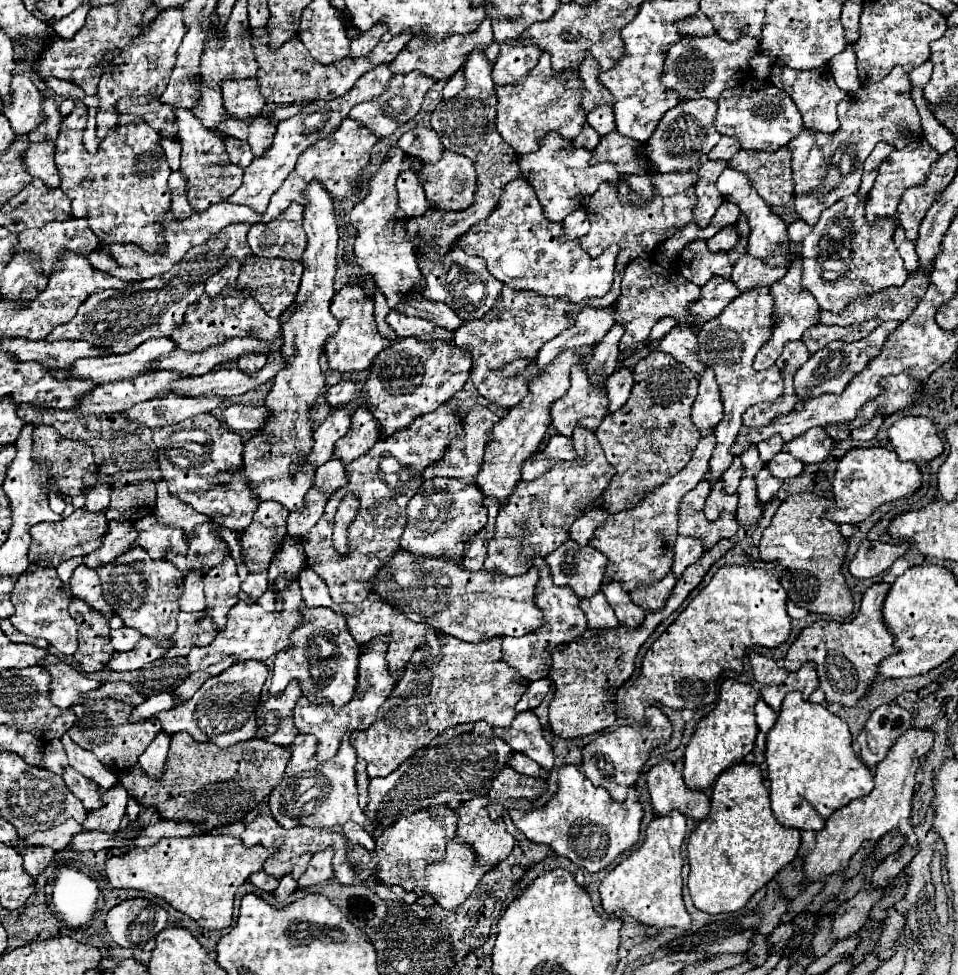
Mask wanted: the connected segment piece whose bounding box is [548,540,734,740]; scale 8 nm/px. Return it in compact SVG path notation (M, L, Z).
M720 540L710 552L704 552L698 564L692 564L674 586L674 592L670 594L670 600L666 602L666 608L662 612L646 612L646 624L642 628L630 632L622 626L618 626L612 632L600 632L592 638L578 638L566 648L558 648L552 654L552 668L548 672L548 678L554 682L556 696L550 702L550 714L548 714L548 726L550 730L564 740L584 738L588 734L606 730L616 720L616 690L632 676L634 672L634 660L640 650L640 646L646 642L646 638L654 632L654 628L666 620L674 610L680 608L680 604L686 600L686 596L702 582L710 566L722 558L728 548L732 548L732 540Z

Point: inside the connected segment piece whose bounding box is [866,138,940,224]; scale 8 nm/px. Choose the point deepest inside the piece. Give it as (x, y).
(908, 167)

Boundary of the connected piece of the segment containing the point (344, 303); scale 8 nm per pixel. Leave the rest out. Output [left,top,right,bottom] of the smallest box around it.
[326,286,392,372]

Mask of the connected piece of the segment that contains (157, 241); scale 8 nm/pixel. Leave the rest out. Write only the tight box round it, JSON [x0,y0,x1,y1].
[56,102,172,254]

